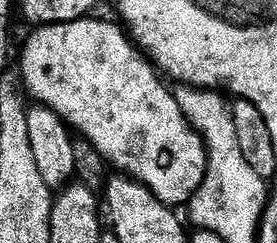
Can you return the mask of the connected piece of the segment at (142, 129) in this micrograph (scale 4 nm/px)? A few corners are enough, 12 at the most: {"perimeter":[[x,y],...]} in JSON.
{"perimeter":[[119,23],[46,24],[29,101],[169,206],[204,140]]}

